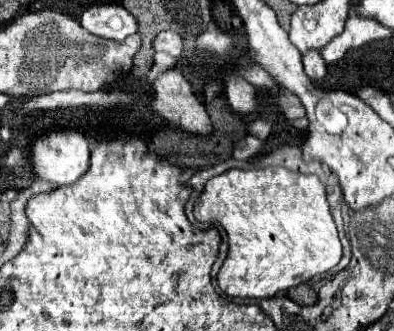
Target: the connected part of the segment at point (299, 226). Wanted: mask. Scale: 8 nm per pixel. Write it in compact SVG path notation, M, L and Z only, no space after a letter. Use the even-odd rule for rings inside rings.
M264 167L250 171L230 169L208 179L204 191L194 203L194 215L200 223L220 225L228 233L230 249L226 263L218 273L218 287L228 297L268 299L330 271L342 259L342 245L328 209L326 189L316 175L294 173L284 167Z

